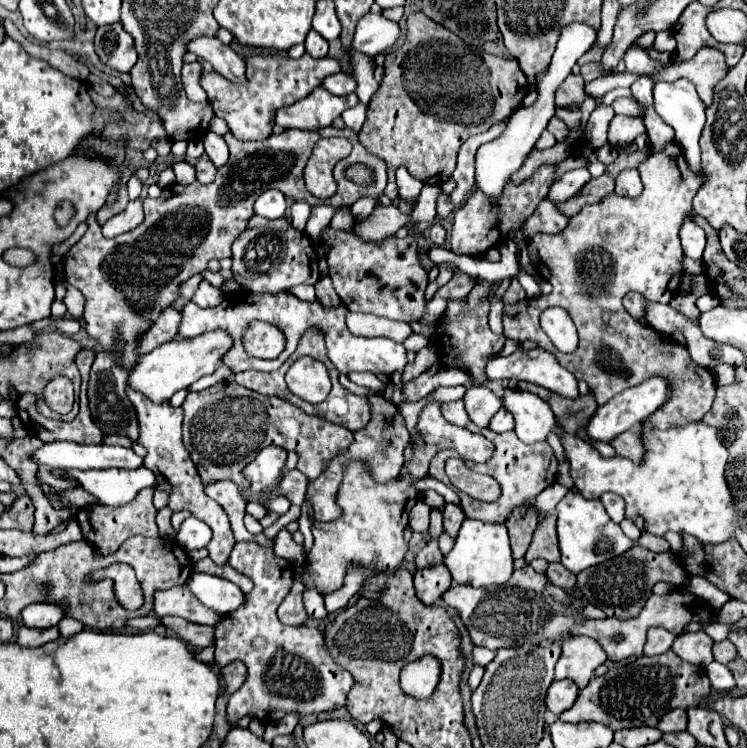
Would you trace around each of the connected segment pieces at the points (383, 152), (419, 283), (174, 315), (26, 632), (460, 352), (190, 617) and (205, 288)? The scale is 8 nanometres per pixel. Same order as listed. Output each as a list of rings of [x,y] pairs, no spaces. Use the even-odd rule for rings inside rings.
[[[414,12],[406,18],[406,38],[400,48],[384,54],[384,80],[368,104],[368,118],[360,130],[360,144],[374,156],[384,158],[388,166],[388,186],[384,194],[396,198],[396,168],[404,166],[424,184],[444,184],[454,168],[456,154],[464,140],[472,134],[486,132],[492,124],[510,116],[528,92],[528,80],[514,58],[492,56],[484,50],[468,46],[442,24],[432,22],[426,14]]]
[[[328,226],[324,228],[324,236],[320,236],[320,244],[326,252],[328,276],[350,312],[376,314],[402,322],[418,322],[424,316],[428,274],[420,264],[414,234],[406,238],[388,236],[384,240],[362,240],[354,230],[336,230]]]
[[[166,308],[160,318],[154,322],[154,326],[140,336],[138,340],[138,354],[146,354],[152,352],[154,348],[158,348],[160,344],[172,340],[178,334],[178,326],[180,326],[180,312],[176,308]]]
[[[20,626],[18,630],[18,638],[16,638],[16,644],[18,646],[24,646],[24,648],[38,648],[46,642],[52,642],[60,638],[60,632],[58,628],[48,628],[48,630],[34,630],[34,628],[26,628],[26,626]]]
[[[456,298],[456,300],[448,300],[446,302],[446,312],[444,312],[444,318],[446,318],[446,324],[442,328],[442,336],[448,336],[448,342],[452,344],[452,348],[456,350],[456,356],[460,358],[466,374],[478,382],[478,384],[484,384],[488,378],[484,376],[484,368],[486,364],[496,358],[500,354],[500,350],[504,348],[504,342],[506,338],[500,336],[500,334],[494,334],[488,326],[488,310],[490,310],[490,302],[486,298],[480,300],[480,304],[474,308],[474,310],[468,310],[466,308],[468,304],[468,298]]]
[[[186,584],[170,588],[170,590],[156,592],[154,612],[156,612],[158,618],[180,616],[180,618],[184,618],[188,622],[208,624],[208,626],[216,626],[220,622],[220,618],[222,618],[218,612],[214,612],[214,610],[206,608],[204,604],[200,604]]]
[[[202,280],[196,294],[194,294],[194,302],[200,306],[200,308],[212,308],[212,306],[218,306],[222,302],[222,292],[218,288],[214,288],[210,282]]]

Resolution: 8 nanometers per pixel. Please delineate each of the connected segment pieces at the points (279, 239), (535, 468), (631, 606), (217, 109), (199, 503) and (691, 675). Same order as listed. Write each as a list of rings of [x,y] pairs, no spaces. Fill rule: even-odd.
[[[252,216],[246,230],[236,238],[232,246],[232,272],[238,284],[250,292],[282,292],[298,284],[314,284],[320,278],[318,254],[312,240],[294,230],[286,218],[268,220],[264,216]]]
[[[462,400],[442,404],[442,414],[444,414],[444,418],[446,418],[450,424],[462,424],[462,422],[466,422],[466,428],[468,428],[470,432],[476,432],[476,434],[482,434],[482,436],[492,434],[492,436],[490,436],[490,440],[492,440],[492,444],[494,444],[494,454],[492,454],[492,458],[490,458],[488,462],[484,462],[484,464],[470,464],[470,462],[466,462],[466,464],[468,464],[468,468],[472,468],[474,472],[492,476],[492,478],[500,484],[502,494],[500,494],[500,498],[494,500],[494,502],[480,502],[480,500],[470,498],[468,494],[461,492],[451,484],[445,473],[445,464],[448,458],[459,457],[455,450],[438,452],[438,454],[432,458],[432,462],[430,462],[429,465],[429,475],[438,478],[439,481],[446,484],[460,496],[462,508],[464,508],[464,512],[466,512],[468,518],[478,518],[478,520],[492,522],[492,524],[502,524],[502,522],[508,518],[508,514],[510,514],[516,506],[524,504],[526,500],[532,500],[532,498],[538,496],[544,488],[548,488],[550,484],[554,484],[554,476],[556,476],[558,460],[556,460],[552,448],[548,446],[548,442],[540,442],[540,444],[524,444],[512,430],[510,430],[510,432],[496,434],[496,432],[490,432],[488,428],[478,428],[476,424],[472,424],[472,420],[468,420]]]
[[[636,544],[636,548],[630,548],[628,552],[612,560],[606,560],[604,564],[584,570],[578,576],[578,588],[588,598],[590,604],[602,608],[608,616],[626,620],[642,610],[646,600],[652,596],[652,586],[656,582],[672,582],[680,586],[684,578],[686,578],[686,570],[682,568],[682,564],[676,560],[672,552],[656,554]]]
[[[260,54],[260,56],[248,56],[246,62],[246,82],[234,84],[220,76],[218,72],[202,72],[200,86],[206,90],[208,100],[214,108],[214,114],[222,120],[226,120],[230,132],[238,140],[264,140],[272,134],[276,110],[290,106],[298,102],[300,98],[308,96],[314,88],[322,84],[322,80],[330,74],[340,72],[340,62],[336,58],[312,58],[304,54],[298,60],[272,56],[272,54]]]
[[[128,388],[128,398],[132,400],[132,406],[136,408],[136,416],[140,420],[140,436],[136,442],[148,450],[148,456],[144,458],[144,466],[148,470],[156,472],[156,488],[168,492],[168,508],[172,512],[188,510],[194,518],[206,522],[212,528],[214,534],[206,548],[210,552],[210,558],[216,564],[226,564],[236,540],[232,536],[226,512],[204,494],[204,486],[200,484],[196,466],[192,464],[188,450],[184,450],[182,432],[180,432],[180,424],[182,424],[182,416],[184,416],[182,408],[174,408],[170,402],[152,404],[152,400],[148,400],[146,396],[140,396],[140,392],[136,392],[132,388]]]
[[[672,650],[660,656],[640,656],[630,658],[604,676],[592,678],[586,688],[580,690],[572,708],[560,714],[564,722],[600,722],[612,730],[632,728],[632,726],[656,726],[666,712],[674,708],[688,710],[690,706],[702,704],[710,694],[710,680],[704,668],[680,660]]]

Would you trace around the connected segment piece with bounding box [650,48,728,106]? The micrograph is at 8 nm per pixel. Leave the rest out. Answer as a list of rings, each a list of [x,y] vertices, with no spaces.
[[[700,48],[692,60],[684,62],[672,62],[658,70],[656,74],[650,74],[652,80],[664,80],[664,82],[674,82],[678,78],[688,78],[694,82],[702,102],[706,106],[712,104],[714,96],[714,86],[726,76],[728,66],[724,62],[724,54],[716,48]]]

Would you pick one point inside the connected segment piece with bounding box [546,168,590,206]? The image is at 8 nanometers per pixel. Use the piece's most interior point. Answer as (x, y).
(571, 182)

